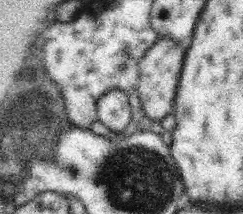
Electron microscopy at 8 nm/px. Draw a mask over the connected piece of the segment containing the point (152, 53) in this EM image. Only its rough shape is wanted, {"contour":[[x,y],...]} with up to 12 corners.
{"contour":[[159,36],[139,62],[151,121],[174,109],[186,48]]}

